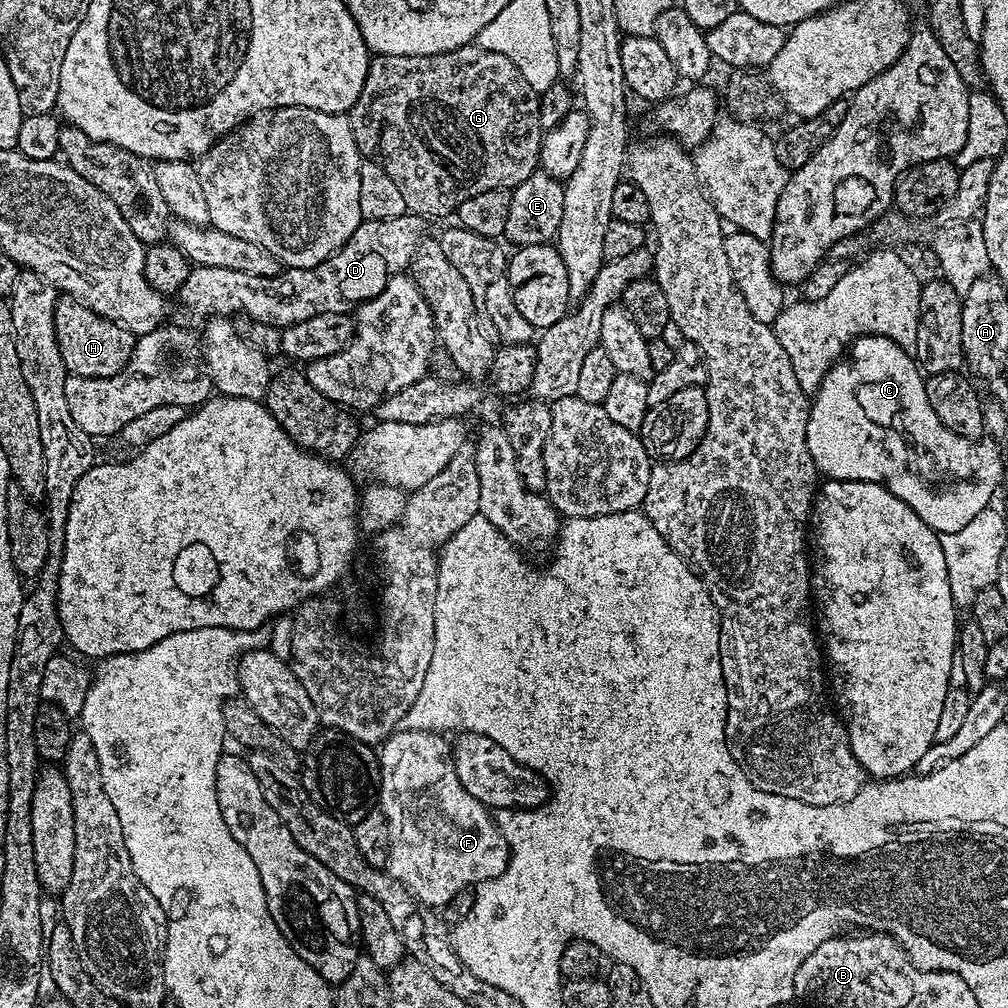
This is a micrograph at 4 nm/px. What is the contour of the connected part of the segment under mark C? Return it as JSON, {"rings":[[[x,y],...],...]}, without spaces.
{"rings":[[[860,336],[856,340],[853,340],[850,347],[847,349],[846,355],[839,359],[828,373],[825,374],[825,378],[820,384],[820,388],[817,389],[815,395],[811,397],[810,407],[808,410],[808,421],[806,422],[806,446],[810,450],[810,458],[816,463],[816,471],[821,477],[829,480],[861,480],[862,482],[874,482],[877,486],[883,485],[885,488],[889,488],[892,491],[893,496],[902,498],[902,502],[908,511],[914,513],[916,517],[922,518],[922,522],[926,528],[931,528],[933,533],[939,534],[941,532],[957,532],[962,530],[962,526],[967,526],[971,520],[974,519],[977,514],[982,514],[982,510],[986,510],[992,503],[992,495],[996,492],[996,487],[1000,484],[1000,479],[1004,476],[1004,460],[1000,457],[1000,452],[992,444],[980,444],[984,442],[977,442],[975,439],[959,436],[954,430],[950,430],[946,426],[942,426],[942,422],[938,418],[938,414],[934,414],[934,406],[930,406],[930,398],[926,394],[924,385],[926,383],[925,377],[922,375],[921,369],[918,367],[915,359],[910,358],[910,352],[904,349],[902,346],[894,343],[888,336]]]}

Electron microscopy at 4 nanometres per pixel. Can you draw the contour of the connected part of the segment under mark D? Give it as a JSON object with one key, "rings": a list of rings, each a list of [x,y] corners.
{"rings":[[[411,214],[389,220],[364,220],[358,226],[358,230],[354,230],[352,237],[318,266],[288,268],[281,271],[278,276],[255,276],[242,274],[242,270],[222,270],[218,266],[196,266],[180,287],[178,300],[188,308],[197,308],[200,312],[212,312],[208,314],[216,318],[232,318],[245,312],[253,320],[272,324],[281,330],[289,328],[294,322],[306,322],[306,318],[314,318],[318,314],[331,312],[348,314],[353,311],[351,308],[355,304],[364,304],[367,300],[375,301],[379,298],[388,279],[411,265],[416,248],[425,235],[424,224],[426,224],[425,217]]]}

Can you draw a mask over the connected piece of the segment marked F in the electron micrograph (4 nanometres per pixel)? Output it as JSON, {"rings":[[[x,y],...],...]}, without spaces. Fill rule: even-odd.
{"rings":[[[397,730],[378,748],[380,787],[378,810],[384,816],[387,835],[392,845],[386,848],[386,871],[406,889],[413,901],[421,900],[428,910],[440,910],[463,888],[471,889],[490,878],[498,878],[508,865],[508,843],[496,825],[493,813],[474,794],[466,794],[466,786],[458,782],[452,744],[435,731],[404,732]]]}

